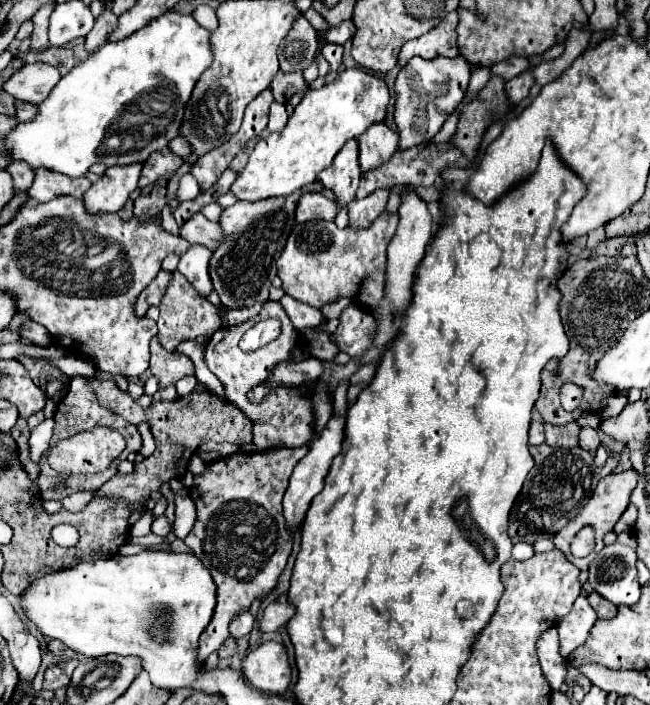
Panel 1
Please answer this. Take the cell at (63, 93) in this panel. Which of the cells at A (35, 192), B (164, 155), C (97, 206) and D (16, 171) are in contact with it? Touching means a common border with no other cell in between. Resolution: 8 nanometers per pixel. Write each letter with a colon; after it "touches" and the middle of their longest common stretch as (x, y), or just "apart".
A: touches (59, 172)
B: touches (153, 152)
C: touches (125, 164)
D: touches (24, 163)

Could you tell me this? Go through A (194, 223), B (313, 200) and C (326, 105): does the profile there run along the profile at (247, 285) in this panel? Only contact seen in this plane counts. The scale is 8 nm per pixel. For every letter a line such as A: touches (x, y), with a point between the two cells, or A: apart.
A: touches (221, 236)
B: touches (296, 205)
C: touches (277, 196)

